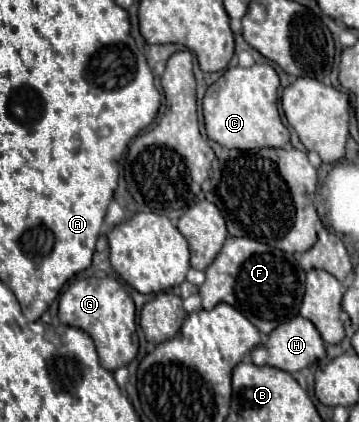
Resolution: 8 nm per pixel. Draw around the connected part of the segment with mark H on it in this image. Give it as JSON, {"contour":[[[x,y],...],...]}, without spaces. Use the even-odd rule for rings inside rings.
{"contour":[[[301,315],[291,319],[291,323],[283,323],[283,327],[277,327],[267,337],[265,345],[259,345],[251,351],[251,359],[255,365],[269,365],[269,367],[277,367],[277,369],[287,371],[287,373],[301,371],[301,369],[325,359],[325,355],[327,355],[325,343],[323,343],[319,331],[315,329],[315,325],[309,319],[303,319]]]}

